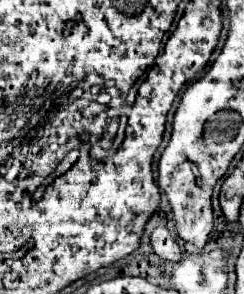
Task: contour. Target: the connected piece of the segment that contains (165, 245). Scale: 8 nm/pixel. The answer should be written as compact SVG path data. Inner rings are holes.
M165 226L155 228L155 232L151 234L151 244L153 244L153 250L155 250L155 254L159 258L171 260L171 262L179 262L181 260L181 248L175 242L173 234Z

